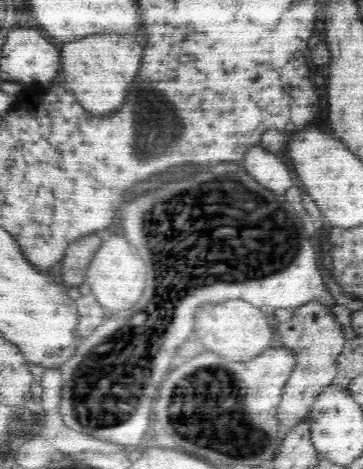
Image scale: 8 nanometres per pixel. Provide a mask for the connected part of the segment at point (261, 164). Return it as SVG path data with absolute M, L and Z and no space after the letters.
M261 146L250 147L243 156L242 166L255 181L279 195L293 187L287 165L275 154Z

